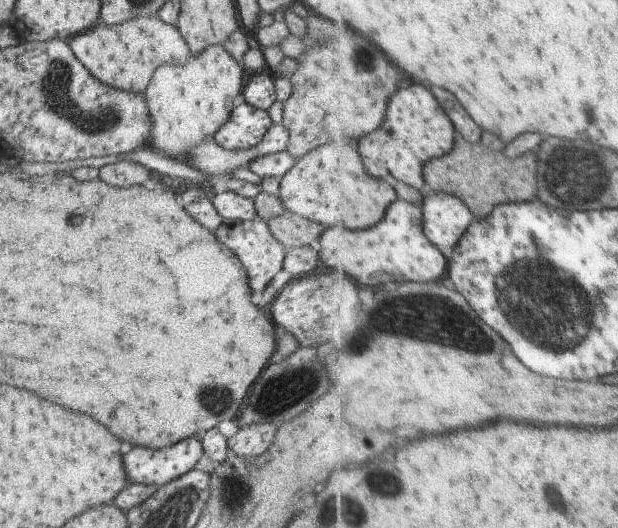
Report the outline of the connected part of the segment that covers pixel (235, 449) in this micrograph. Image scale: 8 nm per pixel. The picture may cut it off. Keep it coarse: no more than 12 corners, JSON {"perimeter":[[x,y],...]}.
{"perimeter":[[269,423],[239,427],[226,439],[235,457],[257,458],[271,446]]}

